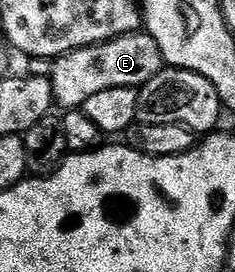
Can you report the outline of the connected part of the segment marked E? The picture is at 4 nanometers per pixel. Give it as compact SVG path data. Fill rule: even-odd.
M146 30L130 32L104 44L94 44L67 52L58 57L50 68L49 79L55 95L55 104L63 110L82 109L83 104L89 102L89 98L93 98L93 94L98 94L101 90L114 90L117 86L138 90L153 78L157 78L157 74L165 71L161 50Z

